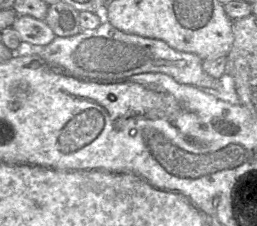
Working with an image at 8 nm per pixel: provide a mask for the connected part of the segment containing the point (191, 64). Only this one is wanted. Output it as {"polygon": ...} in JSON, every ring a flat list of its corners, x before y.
{"polygon":[[102,17,102,23,96,29,84,30,70,37,56,36,50,44,44,46,41,57,53,65,64,68,74,76,89,80,118,80,142,73,163,73,180,84,191,85,201,90,219,88,219,79,211,77,203,70,203,60,198,55,176,50,163,40,125,33,113,27,106,17]]}

